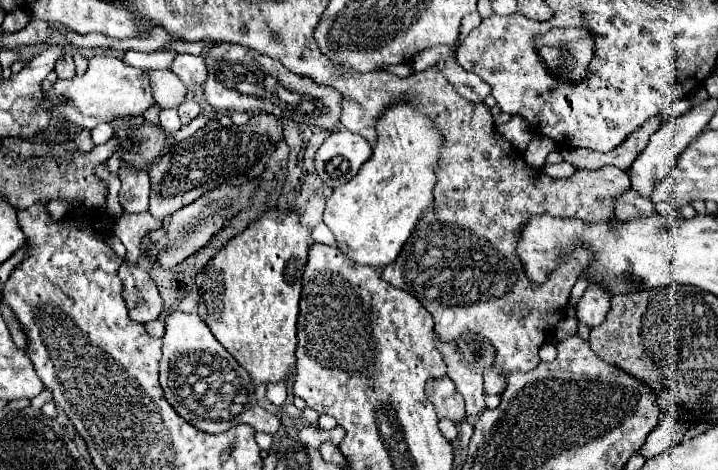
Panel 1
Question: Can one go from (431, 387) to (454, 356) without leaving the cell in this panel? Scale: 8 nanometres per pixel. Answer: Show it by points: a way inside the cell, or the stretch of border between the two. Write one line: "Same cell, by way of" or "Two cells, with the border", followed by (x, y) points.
Two cells, with the border (447, 375), (449, 376), (449, 379), (452, 379), (452, 382), (456, 385), (457, 391), (460, 392), (460, 394), (464, 397), (467, 418)

